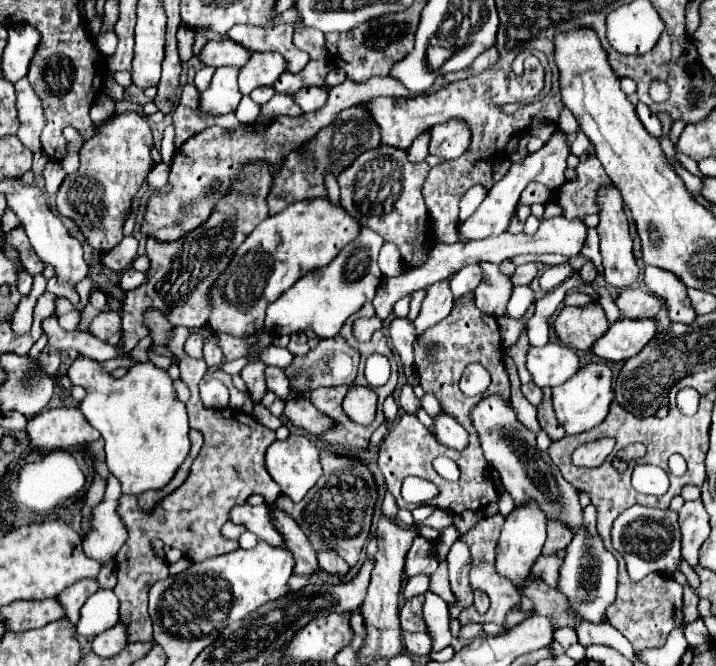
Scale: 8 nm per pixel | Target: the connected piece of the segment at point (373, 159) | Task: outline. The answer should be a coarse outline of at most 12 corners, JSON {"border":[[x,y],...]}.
{"border":[[380,144],[338,176],[344,210],[406,268],[434,242],[428,162]]}

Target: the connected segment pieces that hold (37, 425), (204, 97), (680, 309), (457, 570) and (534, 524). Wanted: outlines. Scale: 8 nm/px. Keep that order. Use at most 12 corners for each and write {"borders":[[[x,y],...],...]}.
{"borders":[[[46,408],[26,424],[30,446],[60,450],[100,438],[80,408]],[[236,66],[216,68],[200,114],[224,116],[240,104]],[[646,266],[644,284],[664,300],[672,322],[692,322],[696,312],[674,274]],[[456,540],[446,556],[456,603],[452,618],[472,606],[472,558],[468,544]],[[524,502],[504,518],[496,568],[518,588],[546,542],[544,512]]]}

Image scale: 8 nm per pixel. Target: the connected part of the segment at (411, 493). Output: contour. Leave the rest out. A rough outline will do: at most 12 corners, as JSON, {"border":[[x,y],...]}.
{"border":[[408,476],[402,484],[402,498],[422,504],[438,496],[438,488]]}

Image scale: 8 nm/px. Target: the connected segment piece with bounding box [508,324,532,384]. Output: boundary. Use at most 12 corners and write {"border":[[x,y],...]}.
{"border":[[526,324],[508,354],[518,366],[522,384],[532,382],[526,368],[528,336]]}

